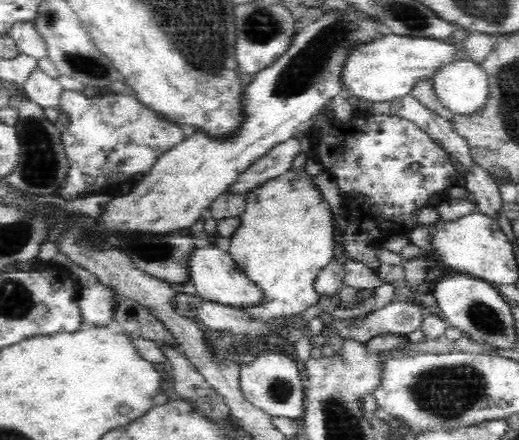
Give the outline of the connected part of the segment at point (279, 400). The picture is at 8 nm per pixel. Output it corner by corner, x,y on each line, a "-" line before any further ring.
260,350
251,362
239,362
238,380
243,397
269,417
291,420
304,417
305,374
289,355
278,350

